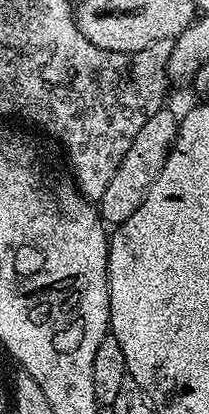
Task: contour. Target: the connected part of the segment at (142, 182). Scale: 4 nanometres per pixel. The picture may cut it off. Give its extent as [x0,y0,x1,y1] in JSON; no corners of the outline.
[99,110,179,225]

